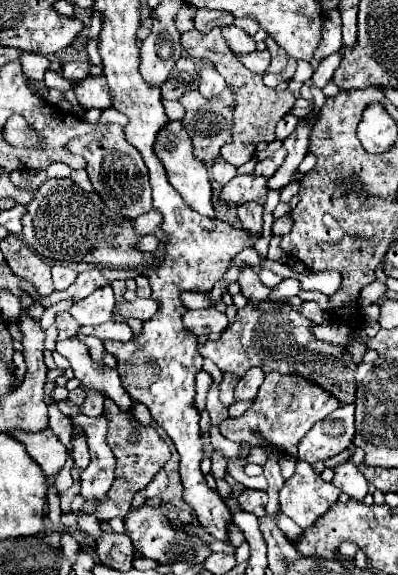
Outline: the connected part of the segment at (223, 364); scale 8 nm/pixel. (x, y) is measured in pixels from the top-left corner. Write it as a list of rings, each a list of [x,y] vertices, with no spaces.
[[[249,301],[237,311],[235,323],[229,325],[217,341],[207,341],[201,345],[199,353],[205,359],[211,359],[221,369],[221,373],[241,377],[251,367],[259,367],[263,373],[277,371],[281,375],[297,375],[329,391],[339,403],[355,403],[359,383],[355,379],[357,363],[353,361],[353,355],[347,353],[343,345],[317,339],[311,331],[313,325],[313,321],[303,317],[287,301]]]

